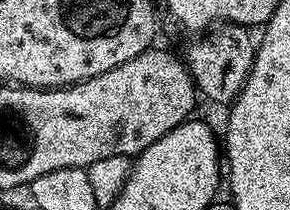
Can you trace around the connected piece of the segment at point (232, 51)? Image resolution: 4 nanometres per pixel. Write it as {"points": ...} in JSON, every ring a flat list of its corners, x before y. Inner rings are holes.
{"points":[[220,23,206,34,200,35,187,48,185,63,188,72,195,79,196,89,207,100,215,104,230,105,239,97,239,91,245,86,247,75,255,61,256,37,251,37,241,24]]}

